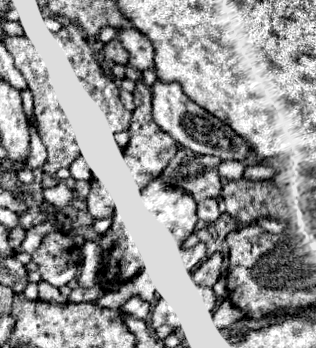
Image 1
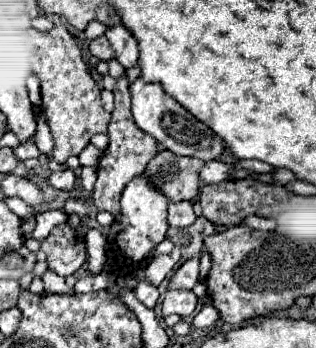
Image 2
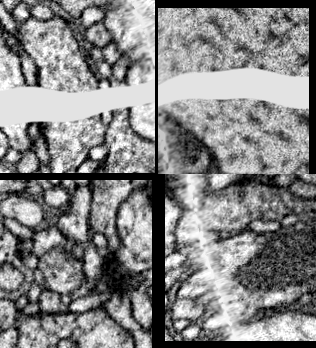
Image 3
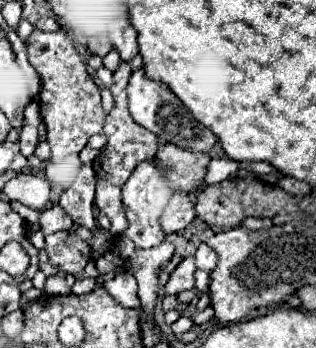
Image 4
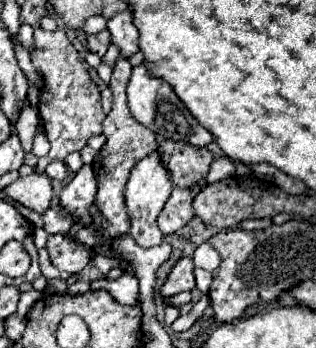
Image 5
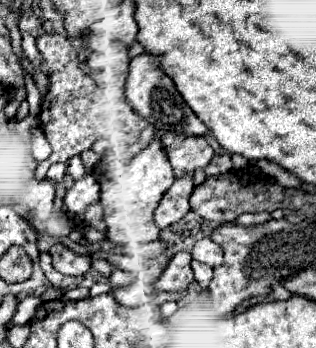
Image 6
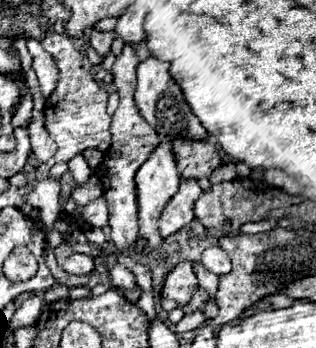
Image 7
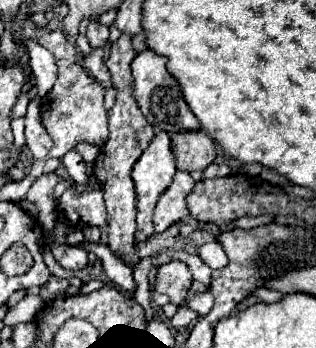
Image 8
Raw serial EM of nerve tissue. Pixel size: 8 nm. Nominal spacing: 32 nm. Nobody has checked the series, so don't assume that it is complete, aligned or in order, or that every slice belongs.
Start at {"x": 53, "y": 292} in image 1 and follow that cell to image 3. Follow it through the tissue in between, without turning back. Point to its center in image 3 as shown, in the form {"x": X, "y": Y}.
{"x": 51, "y": 303}

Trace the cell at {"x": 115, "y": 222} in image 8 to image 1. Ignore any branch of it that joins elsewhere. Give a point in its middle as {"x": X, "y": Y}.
{"x": 150, "y": 149}

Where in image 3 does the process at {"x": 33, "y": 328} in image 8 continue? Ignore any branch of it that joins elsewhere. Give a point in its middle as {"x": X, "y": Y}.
{"x": 6, "y": 341}

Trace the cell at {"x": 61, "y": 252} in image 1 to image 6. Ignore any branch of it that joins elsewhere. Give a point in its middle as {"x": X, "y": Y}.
{"x": 63, "y": 260}

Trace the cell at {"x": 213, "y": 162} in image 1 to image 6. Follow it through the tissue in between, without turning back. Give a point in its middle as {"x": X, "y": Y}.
{"x": 187, "y": 154}

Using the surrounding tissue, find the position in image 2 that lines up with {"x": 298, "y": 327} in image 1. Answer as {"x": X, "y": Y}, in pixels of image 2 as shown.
{"x": 273, "y": 332}

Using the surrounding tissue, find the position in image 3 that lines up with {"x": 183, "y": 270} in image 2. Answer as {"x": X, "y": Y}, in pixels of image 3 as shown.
{"x": 195, "y": 278}

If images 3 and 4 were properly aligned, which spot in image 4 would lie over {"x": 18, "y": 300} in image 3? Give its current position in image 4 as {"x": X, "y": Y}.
{"x": 22, "y": 281}

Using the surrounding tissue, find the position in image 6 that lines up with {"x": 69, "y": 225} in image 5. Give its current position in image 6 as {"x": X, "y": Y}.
{"x": 70, "y": 230}

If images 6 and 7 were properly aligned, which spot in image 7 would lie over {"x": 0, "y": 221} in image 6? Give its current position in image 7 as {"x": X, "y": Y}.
{"x": 4, "y": 220}

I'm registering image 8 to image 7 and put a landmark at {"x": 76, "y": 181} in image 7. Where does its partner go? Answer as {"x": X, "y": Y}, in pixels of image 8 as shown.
{"x": 71, "y": 177}

